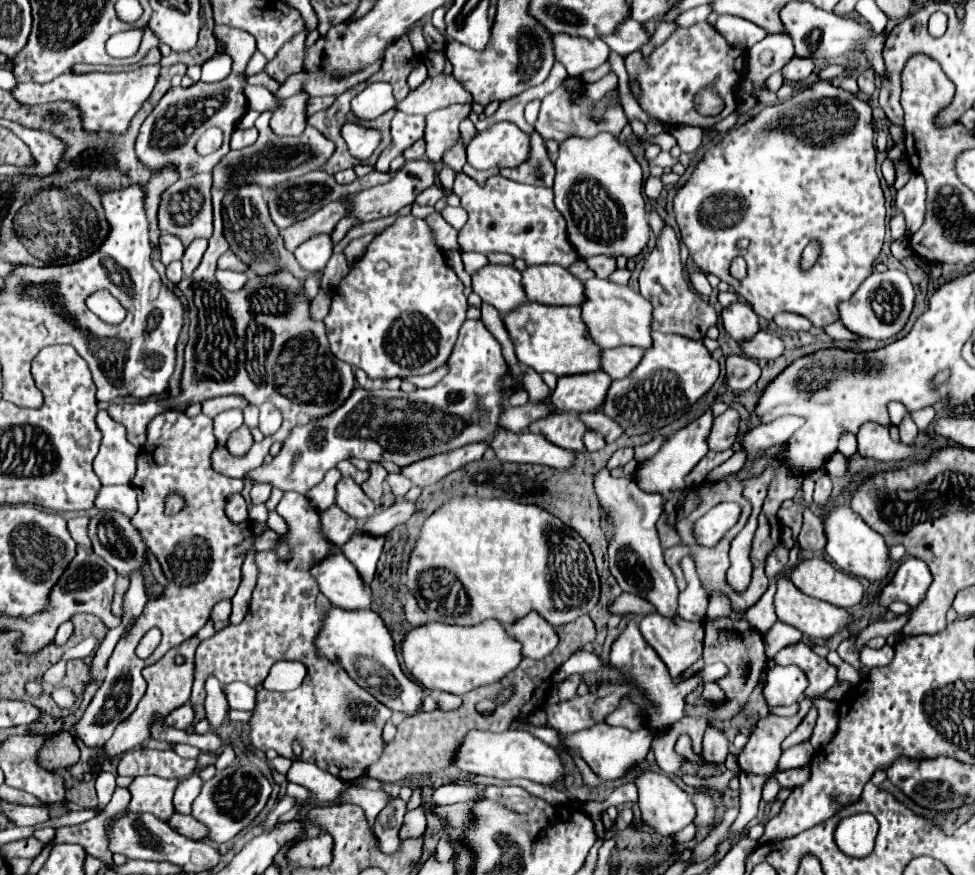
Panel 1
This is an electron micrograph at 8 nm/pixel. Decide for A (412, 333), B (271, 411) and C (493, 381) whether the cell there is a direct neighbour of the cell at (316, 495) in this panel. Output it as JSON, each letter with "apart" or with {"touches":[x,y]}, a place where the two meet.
{"A":"apart","B":"apart","C":{"touches":[321,480]}}

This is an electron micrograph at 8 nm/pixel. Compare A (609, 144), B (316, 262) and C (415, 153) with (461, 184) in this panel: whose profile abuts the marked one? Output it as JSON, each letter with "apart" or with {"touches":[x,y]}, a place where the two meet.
{"A":{"touches":[565,223]},"B":"apart","C":"apart"}

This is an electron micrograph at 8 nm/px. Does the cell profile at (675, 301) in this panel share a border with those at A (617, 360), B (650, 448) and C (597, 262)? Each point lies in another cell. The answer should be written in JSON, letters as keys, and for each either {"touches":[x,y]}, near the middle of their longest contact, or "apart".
{"A":"apart","B":"apart","C":"apart"}

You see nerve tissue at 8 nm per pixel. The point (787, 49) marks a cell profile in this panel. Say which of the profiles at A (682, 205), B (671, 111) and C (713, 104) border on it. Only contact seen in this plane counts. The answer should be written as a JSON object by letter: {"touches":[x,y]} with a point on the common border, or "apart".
{"A":{"touches":[769,105]},"B":{"touches":[744,63]},"C":"apart"}

